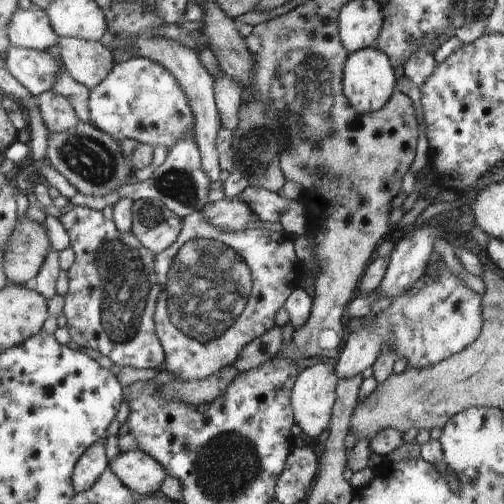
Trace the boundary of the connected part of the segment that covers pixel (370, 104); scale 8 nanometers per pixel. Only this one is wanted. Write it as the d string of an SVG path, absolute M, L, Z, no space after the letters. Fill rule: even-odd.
M375 47L362 48L351 54L344 71L344 92L347 93L348 100L351 101L356 112L360 114L376 112L390 102L396 86L396 76L390 63L387 53Z

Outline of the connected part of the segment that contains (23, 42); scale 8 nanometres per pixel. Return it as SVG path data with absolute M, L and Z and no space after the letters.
M36 6L16 11L11 19L10 41L14 48L51 51L58 44L59 37L48 15Z

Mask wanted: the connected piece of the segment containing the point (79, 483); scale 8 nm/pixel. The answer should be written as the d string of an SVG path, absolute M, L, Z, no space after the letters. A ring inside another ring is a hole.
M105 441L94 442L80 455L72 472L72 486L74 492L88 490L98 477L109 468L108 456L106 456Z

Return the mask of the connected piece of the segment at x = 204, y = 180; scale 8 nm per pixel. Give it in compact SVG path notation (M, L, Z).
M184 136L182 140L178 140L174 146L170 147L170 152L161 164L155 165L152 178L141 181L137 185L122 184L118 186L114 192L110 192L104 198L86 196L86 194L76 194L69 202L73 205L81 205L83 207L95 207L97 211L102 211L106 206L113 206L122 197L132 199L148 199L160 201L167 205L176 216L188 218L196 212L202 211L202 208L210 204L208 194L210 193L210 177L202 170L200 151L196 144L195 136Z

